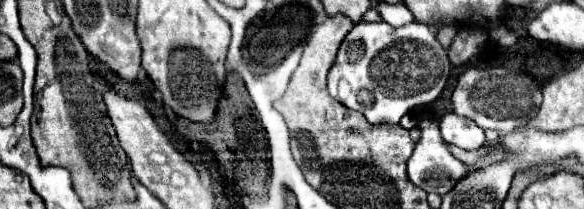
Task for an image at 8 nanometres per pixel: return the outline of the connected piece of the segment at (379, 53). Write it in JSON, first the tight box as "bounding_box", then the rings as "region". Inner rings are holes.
{"bounding_box":[328,22,450,124],"region":[[[362,22],[344,38],[328,74],[332,98],[358,110],[370,124],[398,124],[416,106],[434,102],[450,76],[450,60],[436,34],[420,22],[394,28],[386,22]]]}

